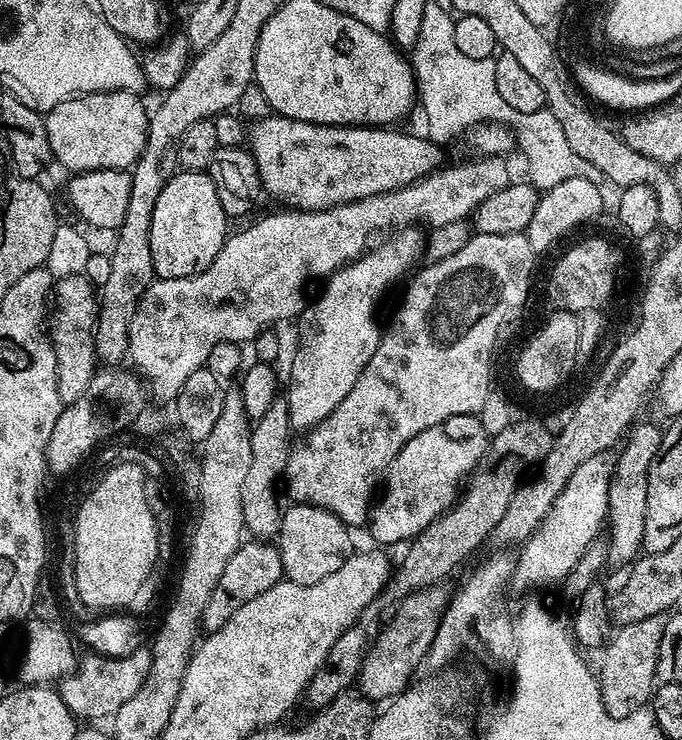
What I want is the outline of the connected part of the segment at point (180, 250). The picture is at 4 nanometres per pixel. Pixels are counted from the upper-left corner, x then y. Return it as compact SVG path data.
M177 171L176 175L162 186L162 194L158 194L158 203L154 205L154 218L150 218L150 254L154 262L154 270L159 279L186 278L206 270L214 258L222 250L224 241L230 235L230 218L222 210L222 202L218 202L218 190L214 190L214 182L207 171Z

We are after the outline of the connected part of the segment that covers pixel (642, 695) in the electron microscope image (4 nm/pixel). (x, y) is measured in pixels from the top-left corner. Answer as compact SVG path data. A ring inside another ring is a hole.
M663 615L643 618L632 625L617 627L614 635L602 649L604 657L598 667L600 694L602 702L610 710L627 710L636 712L651 701L657 687L656 667L658 666L658 646L664 633ZM624 708L624 709L616 709Z

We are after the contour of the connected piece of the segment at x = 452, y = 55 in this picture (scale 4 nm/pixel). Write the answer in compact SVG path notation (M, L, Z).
M425 3L422 30L418 30L418 38L410 52L412 71L416 73L418 104L424 107L424 116L428 119L428 139L444 146L455 136L463 137L476 124L507 124L514 133L518 148L524 151L524 160L528 163L527 179L533 188L547 190L558 186L558 182L566 182L566 178L599 181L599 170L590 166L586 158L574 154L570 142L566 142L566 134L562 134L562 126L558 126L554 114L550 114L546 106L534 110L534 114L522 114L510 110L510 106L502 102L501 96L490 86L489 61L466 58L466 54L458 50L454 42L456 20L445 8L440 4Z

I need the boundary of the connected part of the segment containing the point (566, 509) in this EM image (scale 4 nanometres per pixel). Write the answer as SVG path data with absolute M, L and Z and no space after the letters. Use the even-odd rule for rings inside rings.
M601 454L582 462L564 489L554 502L550 514L533 532L532 537L523 542L519 549L520 557L514 560L514 571L510 581L511 587L540 588L543 584L563 581L570 570L586 554L586 546L594 542L601 535L600 527L605 527L608 519L608 487L612 477L611 459Z

